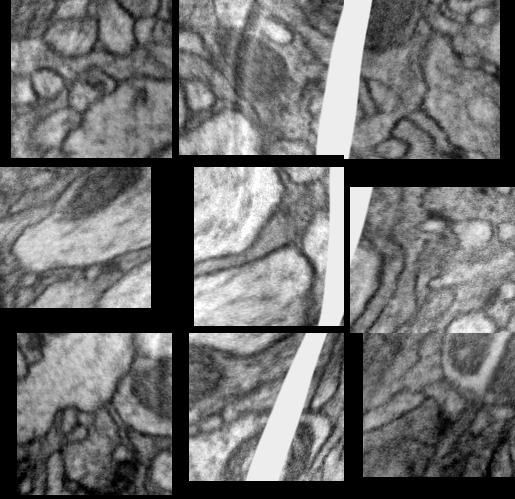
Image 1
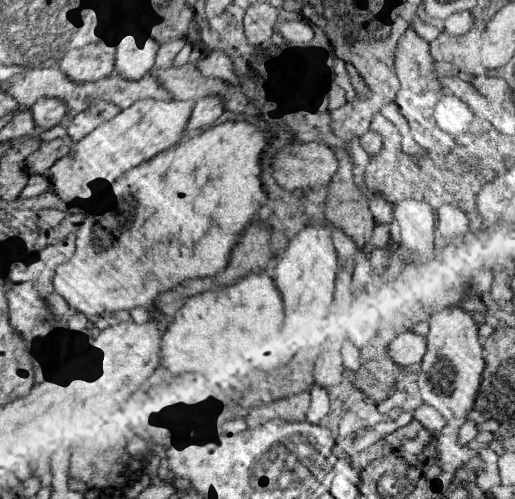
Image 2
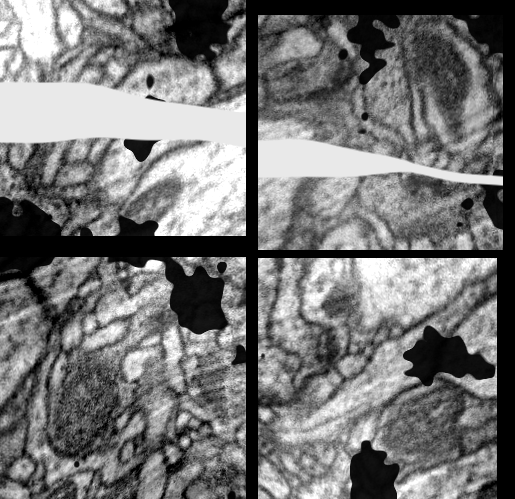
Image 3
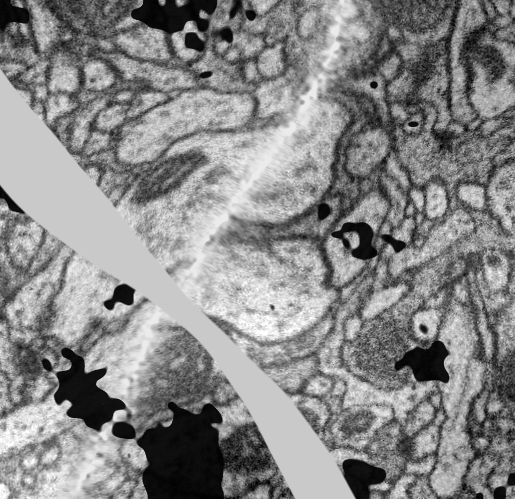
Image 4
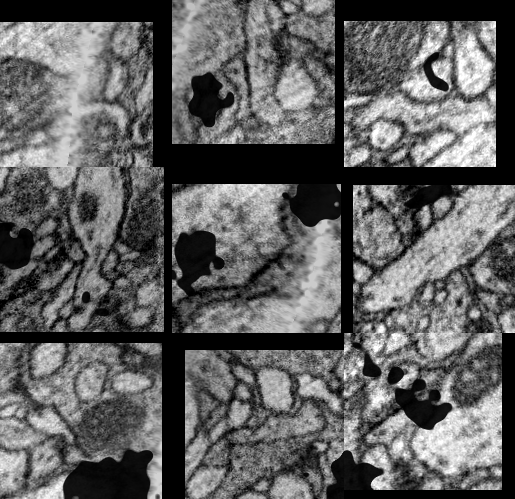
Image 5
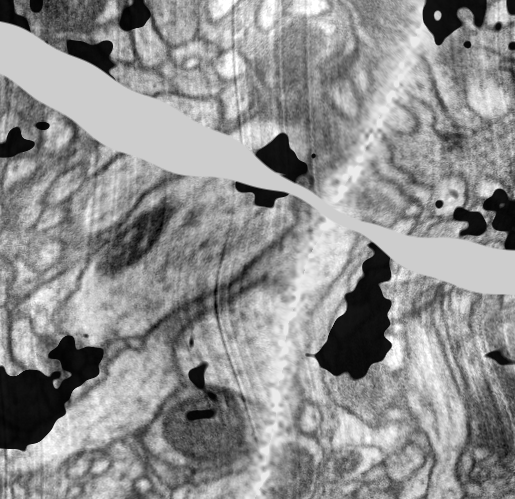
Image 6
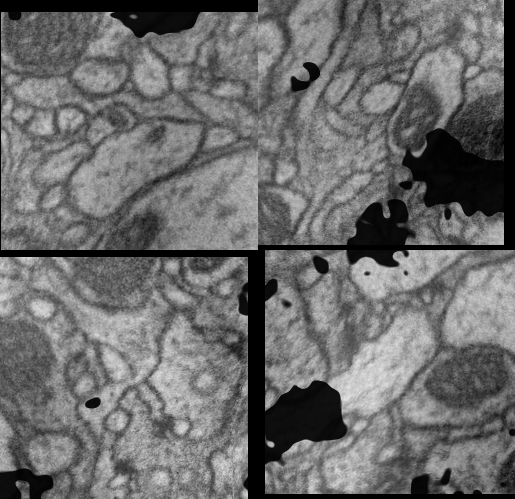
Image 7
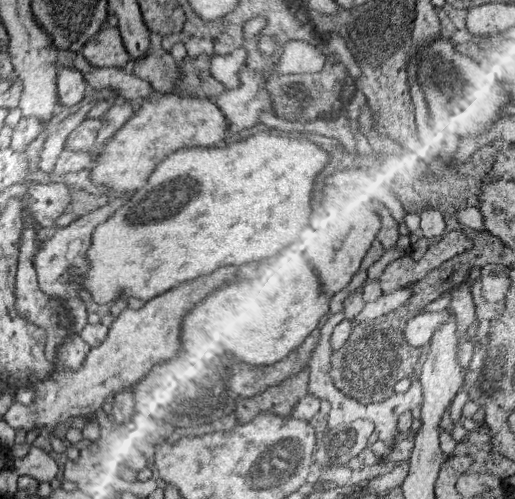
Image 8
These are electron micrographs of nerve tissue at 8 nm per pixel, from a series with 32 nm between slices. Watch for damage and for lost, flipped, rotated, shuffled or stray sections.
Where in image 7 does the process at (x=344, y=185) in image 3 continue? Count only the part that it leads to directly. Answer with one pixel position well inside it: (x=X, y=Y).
(x=49, y=455)

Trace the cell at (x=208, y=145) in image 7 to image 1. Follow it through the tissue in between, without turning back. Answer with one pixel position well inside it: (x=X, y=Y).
(x=200, y=95)

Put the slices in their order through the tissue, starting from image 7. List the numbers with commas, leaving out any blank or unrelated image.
7, 1, 2, 5, 6, 4, 8, 3

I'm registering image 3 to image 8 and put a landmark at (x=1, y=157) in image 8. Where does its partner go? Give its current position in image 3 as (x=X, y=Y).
(x=0, y=174)

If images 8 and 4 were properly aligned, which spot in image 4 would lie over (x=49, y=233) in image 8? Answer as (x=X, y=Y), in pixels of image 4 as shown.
(x=24, y=278)

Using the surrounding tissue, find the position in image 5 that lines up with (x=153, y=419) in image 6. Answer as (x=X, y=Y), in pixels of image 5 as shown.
(x=484, y=250)

